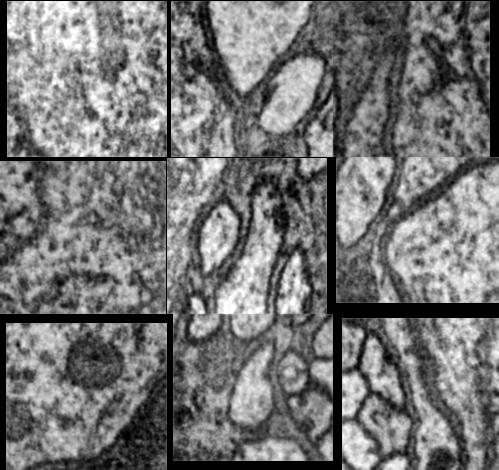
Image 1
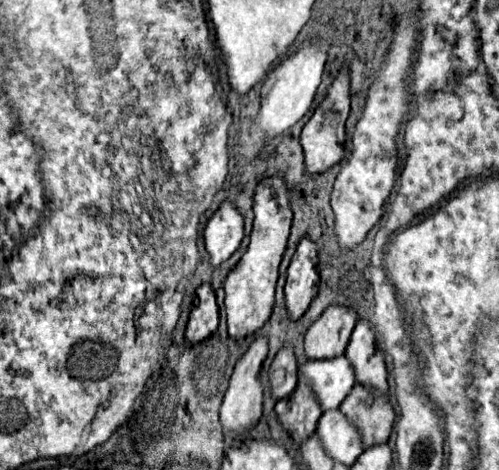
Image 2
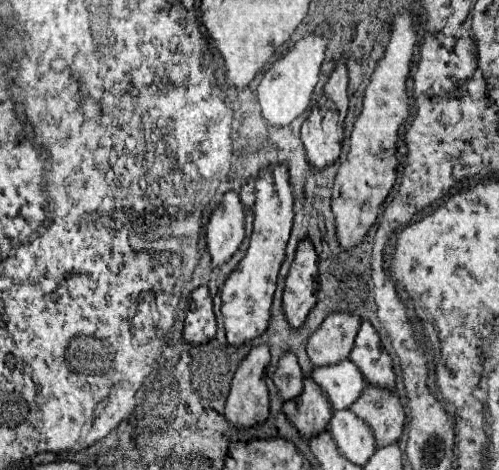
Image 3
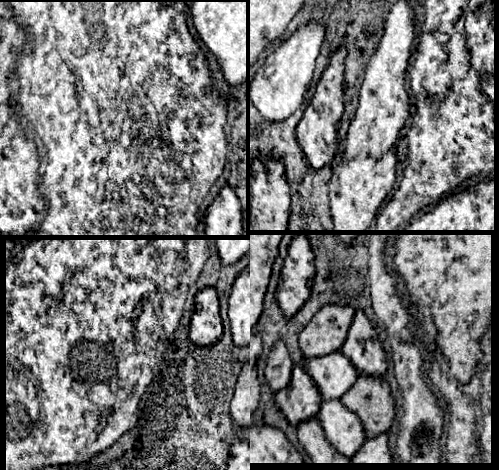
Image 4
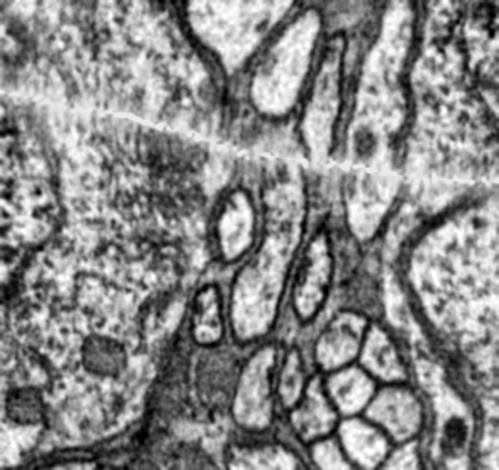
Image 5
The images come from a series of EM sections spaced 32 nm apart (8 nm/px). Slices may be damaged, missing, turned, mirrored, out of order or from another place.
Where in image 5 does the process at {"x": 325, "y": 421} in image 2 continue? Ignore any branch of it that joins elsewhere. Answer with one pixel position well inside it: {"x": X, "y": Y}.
{"x": 366, "y": 446}

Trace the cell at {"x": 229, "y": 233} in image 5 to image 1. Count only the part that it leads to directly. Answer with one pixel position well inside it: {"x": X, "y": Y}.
{"x": 219, "y": 234}

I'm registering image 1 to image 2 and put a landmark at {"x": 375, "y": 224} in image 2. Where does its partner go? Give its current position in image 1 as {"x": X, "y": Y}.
{"x": 376, "y": 214}

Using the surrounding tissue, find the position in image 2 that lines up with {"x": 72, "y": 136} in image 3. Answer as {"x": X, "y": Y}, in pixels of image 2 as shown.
{"x": 68, "y": 129}

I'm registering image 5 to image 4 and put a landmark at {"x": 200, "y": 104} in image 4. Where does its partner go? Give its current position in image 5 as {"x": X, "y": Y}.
{"x": 195, "y": 108}

